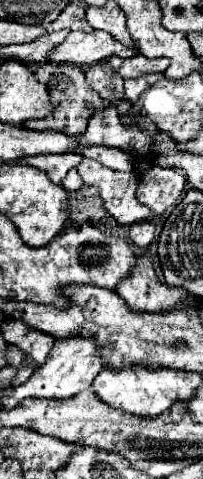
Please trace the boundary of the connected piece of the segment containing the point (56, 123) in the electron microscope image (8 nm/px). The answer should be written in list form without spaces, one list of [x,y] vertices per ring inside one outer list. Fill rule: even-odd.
[[[43,65],[37,71],[39,79],[47,85],[47,89],[51,91],[51,103],[55,107],[53,115],[47,119],[39,119],[39,121],[27,121],[21,127],[31,129],[31,131],[61,131],[65,135],[83,135],[89,123],[89,117],[95,109],[99,109],[101,105],[101,97],[97,91],[93,91],[87,81],[85,75],[79,67],[71,67],[71,65]]]

